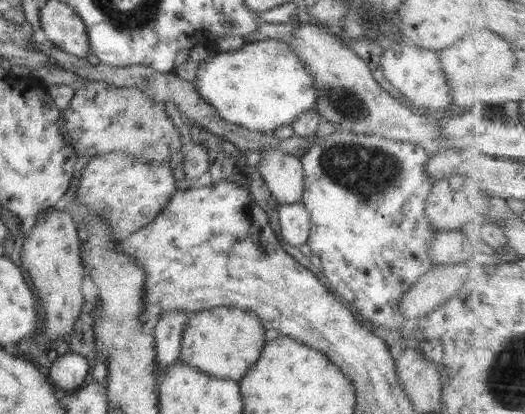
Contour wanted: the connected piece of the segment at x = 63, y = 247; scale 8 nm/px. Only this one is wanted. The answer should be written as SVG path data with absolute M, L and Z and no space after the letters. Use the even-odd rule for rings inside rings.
M46 210L32 220L37 221L37 224L30 224L28 228L29 235L23 243L20 260L21 267L29 273L31 283L37 289L39 303L43 305L47 318L42 325L44 332L51 341L57 341L73 331L85 302L81 291L83 261L76 221L72 218L72 214L68 210L50 213Z

